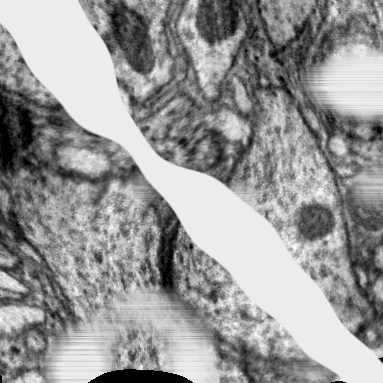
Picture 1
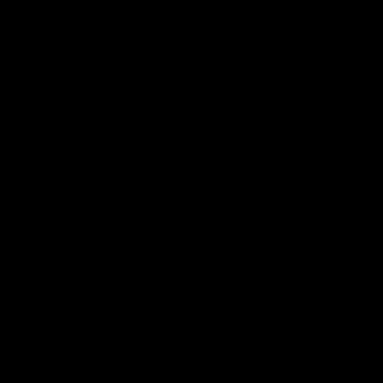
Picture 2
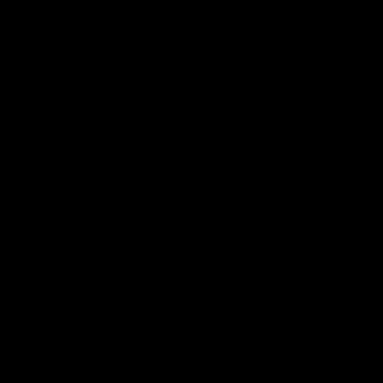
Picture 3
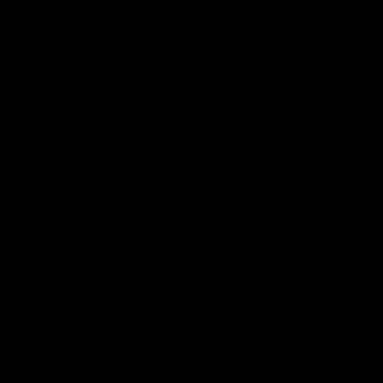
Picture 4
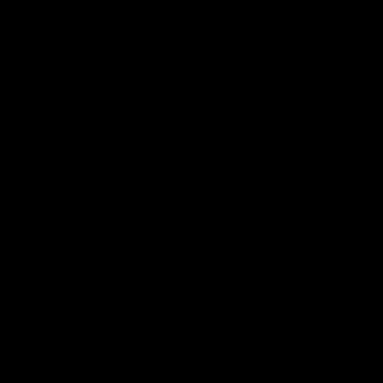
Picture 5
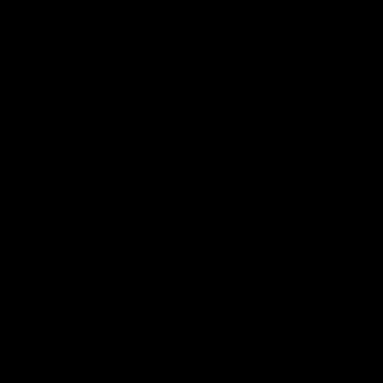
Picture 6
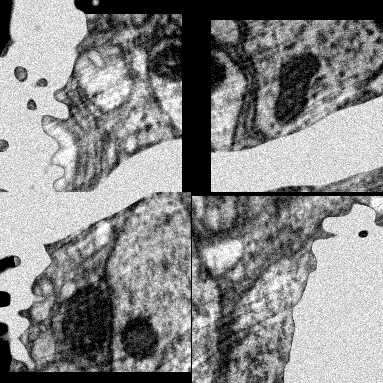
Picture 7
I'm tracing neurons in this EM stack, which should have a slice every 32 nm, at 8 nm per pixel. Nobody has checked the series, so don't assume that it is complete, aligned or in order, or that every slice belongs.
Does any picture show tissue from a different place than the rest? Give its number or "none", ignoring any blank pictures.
none

